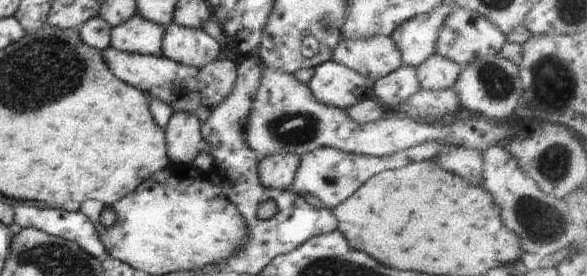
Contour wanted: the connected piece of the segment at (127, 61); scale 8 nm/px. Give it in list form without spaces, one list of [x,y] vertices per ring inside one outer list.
[[[108,46],[100,52],[111,72],[119,80],[130,84],[149,98],[165,103],[174,114],[184,112],[196,116],[201,125],[211,113],[234,91],[237,65],[233,61],[216,60],[201,68],[191,68],[171,59],[150,54],[131,54]]]

